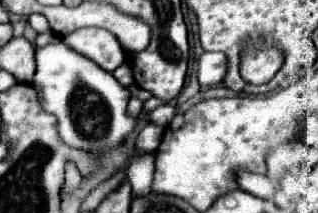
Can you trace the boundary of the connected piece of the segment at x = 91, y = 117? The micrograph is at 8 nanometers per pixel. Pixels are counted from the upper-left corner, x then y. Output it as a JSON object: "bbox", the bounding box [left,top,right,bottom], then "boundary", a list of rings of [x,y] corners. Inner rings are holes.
{"bbox":[33,40,135,152],"boundary":[[[63,40],[35,50],[37,72],[33,86],[45,112],[53,112],[59,120],[61,140],[73,148],[89,152],[107,152],[117,148],[123,138],[133,132],[135,118],[127,116],[129,92],[87,56],[71,50]]]}

